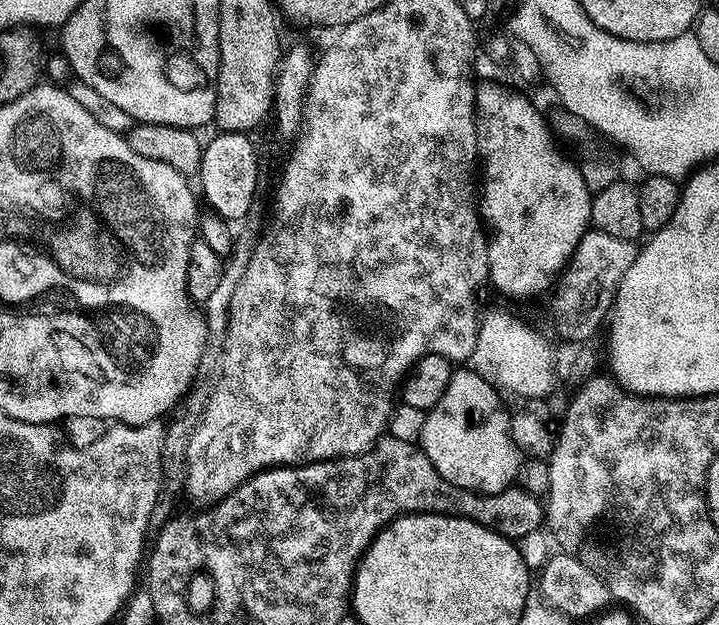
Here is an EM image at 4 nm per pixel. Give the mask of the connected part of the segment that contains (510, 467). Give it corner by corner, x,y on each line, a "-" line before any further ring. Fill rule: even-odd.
466,370
453,371
449,384
442,398
432,408
427,409
422,426
419,445
423,448
426,458
432,460
434,470
446,478
446,482
462,486
471,492
500,492
511,485
514,478
520,475
522,456
514,450
516,443
510,430
510,416
500,409
500,397
495,388
489,387
487,381
480,378
477,372

